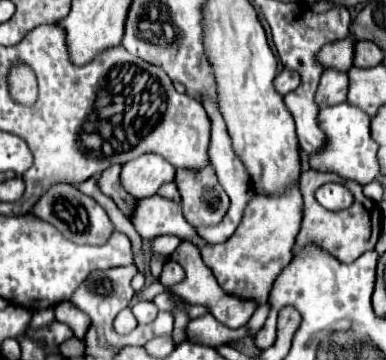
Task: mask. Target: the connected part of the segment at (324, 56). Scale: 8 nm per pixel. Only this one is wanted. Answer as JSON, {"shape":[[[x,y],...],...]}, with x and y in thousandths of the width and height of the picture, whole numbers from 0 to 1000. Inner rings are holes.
{"shape":[[[902,100],[891,111],[876,111],[865,122],[845,122],[824,150],[819,150],[819,172],[850,194],[850,189],[870,189],[881,200],[896,200],[912,183],[912,144],[917,144],[917,111]]]}

